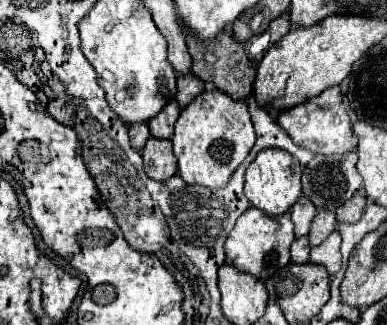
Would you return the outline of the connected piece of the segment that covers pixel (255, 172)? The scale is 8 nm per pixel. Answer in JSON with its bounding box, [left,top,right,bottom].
[245,149,301,217]

